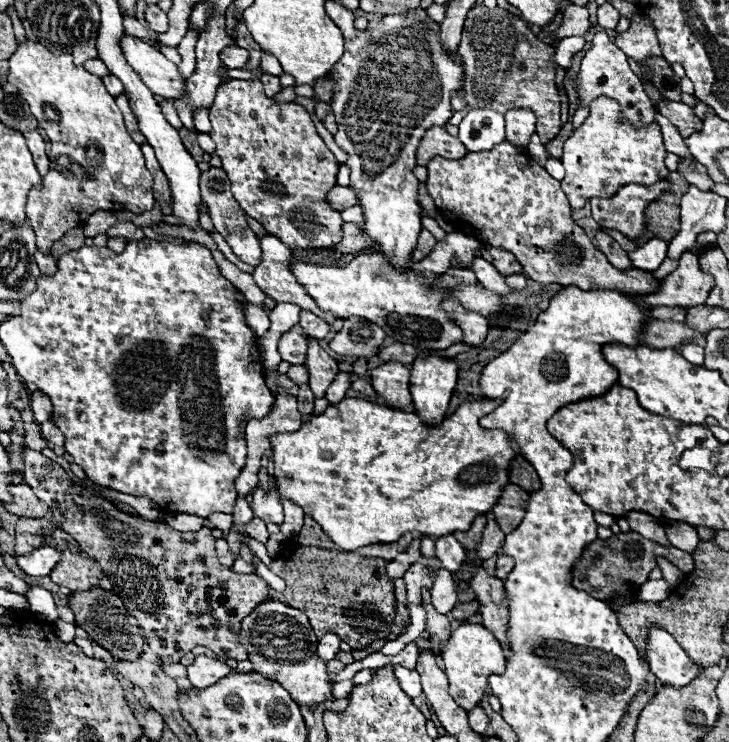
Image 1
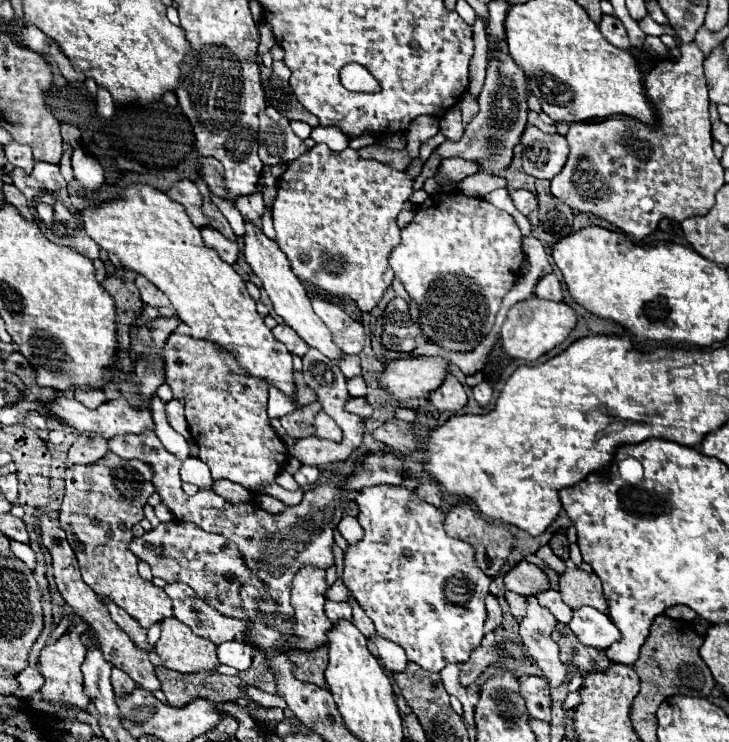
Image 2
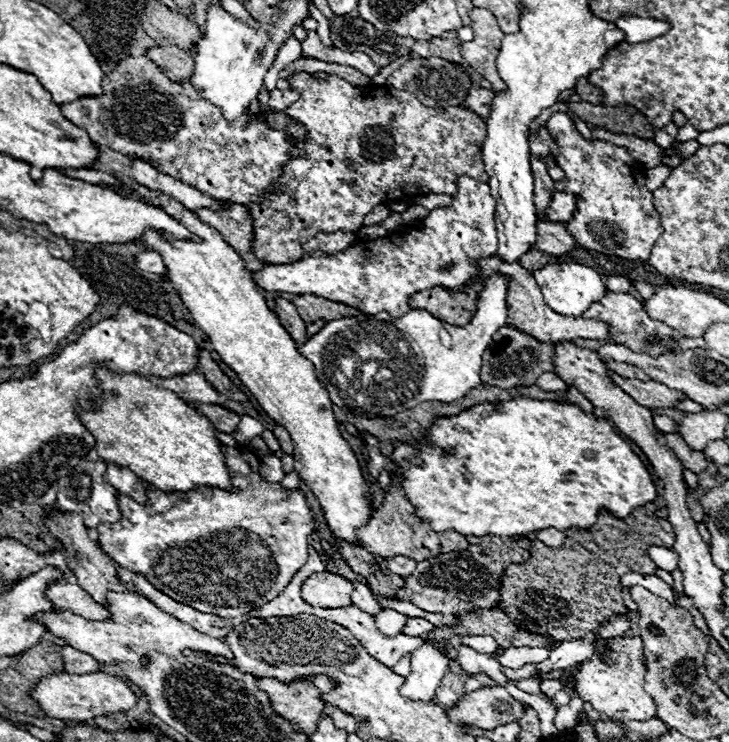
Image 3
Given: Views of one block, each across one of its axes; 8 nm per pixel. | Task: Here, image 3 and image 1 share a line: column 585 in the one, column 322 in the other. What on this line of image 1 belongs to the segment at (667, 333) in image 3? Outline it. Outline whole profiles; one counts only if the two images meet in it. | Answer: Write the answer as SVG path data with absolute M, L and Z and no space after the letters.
M264 234L260 238L260 246L262 246L262 260L252 270L252 278L256 280L256 284L276 302L298 304L304 310L322 316L326 322L334 322L336 316L322 312L314 304L314 300L310 300L308 292L296 284L294 274L290 272L292 250L272 234Z

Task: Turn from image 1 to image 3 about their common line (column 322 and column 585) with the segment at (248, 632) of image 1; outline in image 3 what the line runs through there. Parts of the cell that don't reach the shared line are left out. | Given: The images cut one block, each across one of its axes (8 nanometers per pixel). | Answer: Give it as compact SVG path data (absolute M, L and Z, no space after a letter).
M610 640L610 644L598 644L598 652L590 660L584 660L580 672L574 674L576 692L582 696L584 702L590 702L600 714L606 714L614 722L642 722L656 716L656 702L644 690L644 674L646 660L642 656L642 640Z

